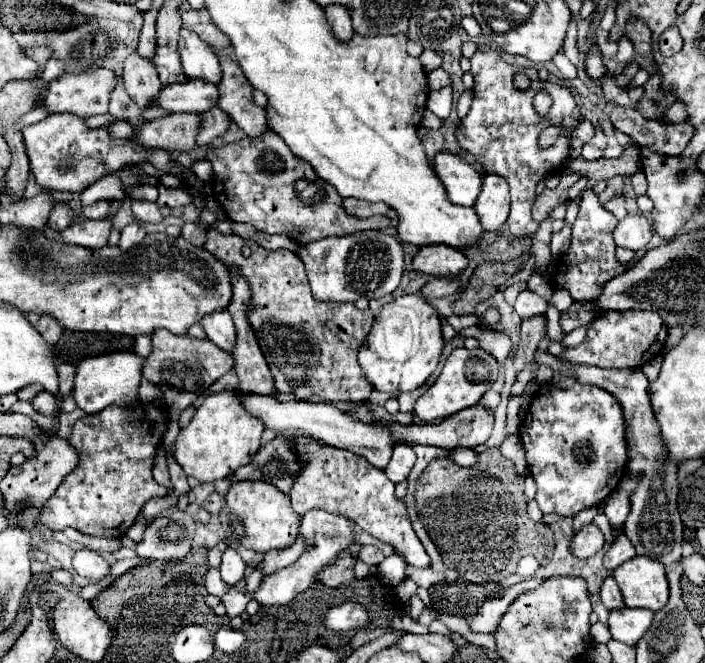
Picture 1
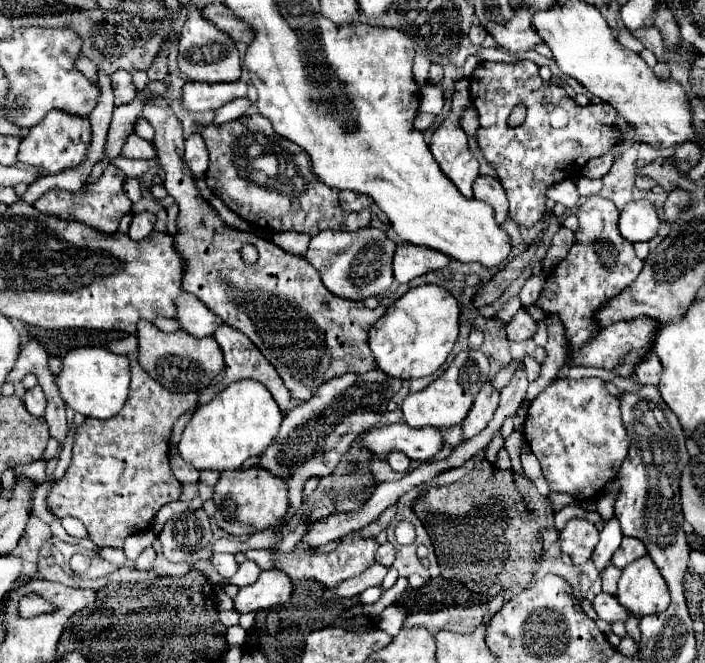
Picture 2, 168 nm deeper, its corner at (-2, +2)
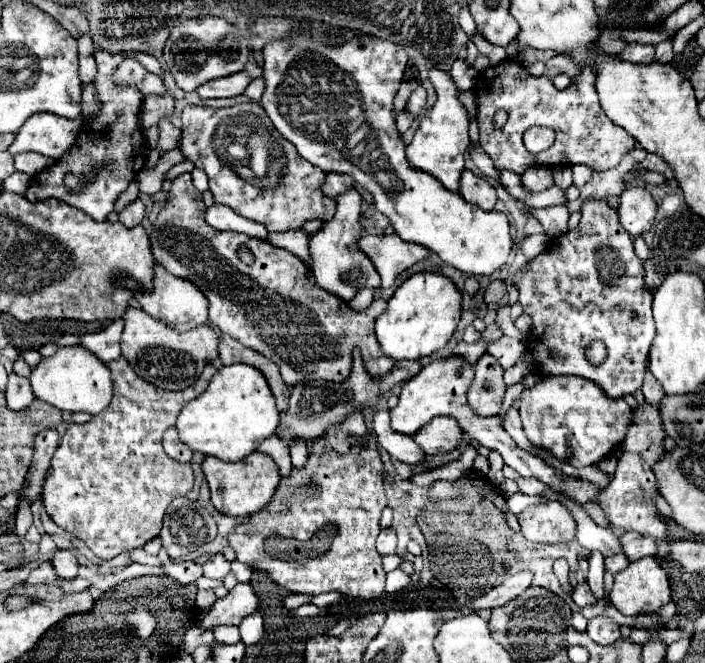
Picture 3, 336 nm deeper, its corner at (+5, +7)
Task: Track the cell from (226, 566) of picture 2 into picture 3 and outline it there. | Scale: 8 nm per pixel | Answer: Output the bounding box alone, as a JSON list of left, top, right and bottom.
[204,553,230,579]

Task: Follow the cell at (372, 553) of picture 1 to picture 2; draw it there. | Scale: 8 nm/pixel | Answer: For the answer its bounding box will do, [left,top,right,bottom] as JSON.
[375,542,395,566]

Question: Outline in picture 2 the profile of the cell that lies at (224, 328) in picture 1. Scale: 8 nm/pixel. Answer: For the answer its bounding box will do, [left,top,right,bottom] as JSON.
[175,292,223,338]

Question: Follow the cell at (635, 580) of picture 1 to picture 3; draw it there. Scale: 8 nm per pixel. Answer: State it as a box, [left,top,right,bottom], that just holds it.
[610,557,670,617]

